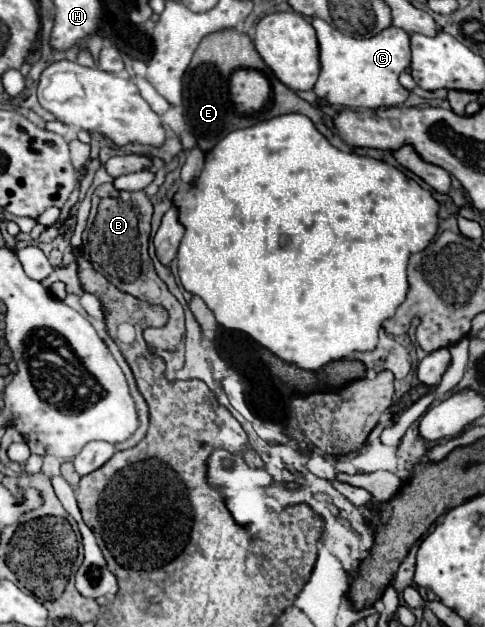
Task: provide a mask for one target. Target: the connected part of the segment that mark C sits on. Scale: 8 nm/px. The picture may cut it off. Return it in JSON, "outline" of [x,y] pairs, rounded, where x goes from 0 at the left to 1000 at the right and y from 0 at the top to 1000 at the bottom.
{"outline":[[[647,29],[643,41],[656,57],[660,121],[647,147],[693,169],[784,172],[821,169],[841,156],[841,144],[825,137],[821,121],[845,105],[845,54],[829,45],[796,45],[767,61],[709,57],[676,35]]]}

